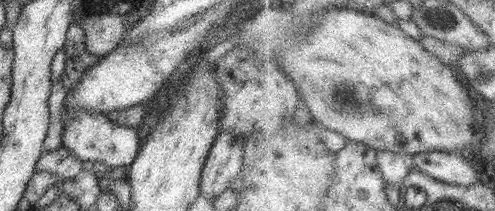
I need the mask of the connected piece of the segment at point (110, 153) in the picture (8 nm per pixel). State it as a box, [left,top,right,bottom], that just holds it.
[62,111,139,167]

